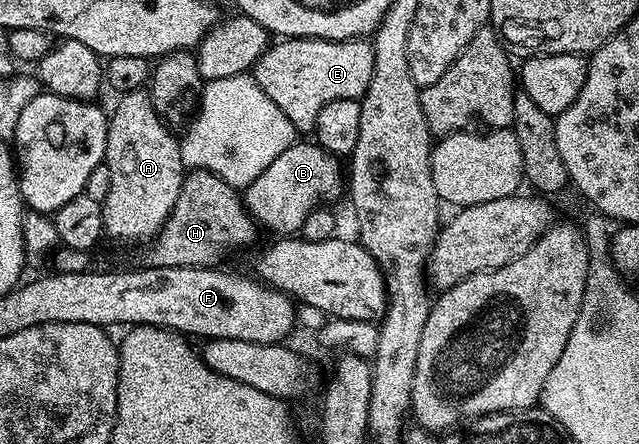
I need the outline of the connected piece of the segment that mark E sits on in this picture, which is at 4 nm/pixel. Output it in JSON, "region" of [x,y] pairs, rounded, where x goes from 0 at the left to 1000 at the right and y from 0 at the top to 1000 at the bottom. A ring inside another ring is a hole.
{"region":[[[441,86],[424,97],[416,119],[397,142],[394,169],[397,180],[451,257],[451,275],[457,275],[462,300],[490,300],[491,277],[513,230],[526,230],[532,221],[565,227],[576,203],[576,185],[582,185],[582,149],[585,146],[585,101],[577,88],[559,90],[482,90],[477,86]]]}

